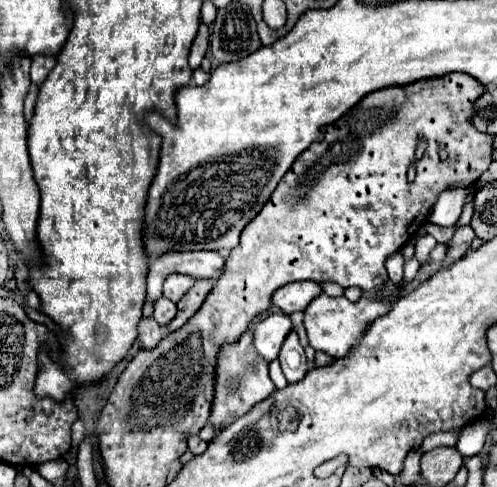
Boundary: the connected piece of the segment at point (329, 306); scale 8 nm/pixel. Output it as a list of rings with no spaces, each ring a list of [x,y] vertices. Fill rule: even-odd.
[[[317,296],[307,308],[305,308],[305,320],[303,326],[309,336],[309,344],[315,350],[327,352],[333,358],[341,358],[349,348],[353,348],[353,342],[359,340],[359,334],[365,332],[365,328],[381,314],[389,312],[391,300],[373,300],[373,298],[359,298],[357,302],[349,302],[345,296],[341,298],[331,298],[331,296]]]

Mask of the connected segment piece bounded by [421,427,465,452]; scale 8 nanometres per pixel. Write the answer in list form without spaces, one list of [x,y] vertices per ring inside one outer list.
[[[457,428],[457,430],[449,430],[449,432],[437,432],[437,434],[431,434],[429,438],[423,440],[421,444],[421,450],[427,452],[427,450],[433,450],[433,448],[439,448],[439,446],[449,446],[453,448],[457,444],[457,436],[463,432],[462,428]]]

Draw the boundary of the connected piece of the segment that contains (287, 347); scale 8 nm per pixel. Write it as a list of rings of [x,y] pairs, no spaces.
[[[291,330],[281,346],[281,352],[279,352],[279,362],[281,362],[281,370],[287,378],[287,382],[299,382],[309,366],[307,366],[307,358],[305,358],[305,352],[299,344],[299,338],[297,338],[297,332]]]

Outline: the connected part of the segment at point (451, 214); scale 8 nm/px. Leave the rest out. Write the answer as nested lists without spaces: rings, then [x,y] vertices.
[[[457,188],[457,190],[445,190],[437,204],[433,206],[429,214],[429,222],[437,226],[455,226],[459,216],[461,216],[461,206],[465,202],[467,188]]]

